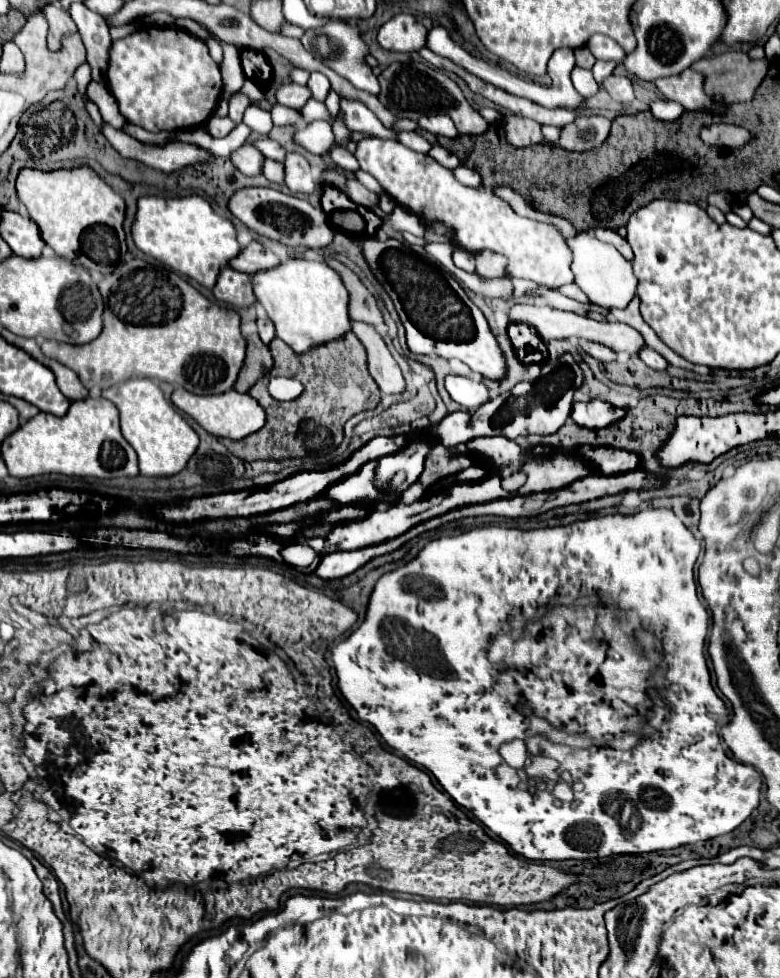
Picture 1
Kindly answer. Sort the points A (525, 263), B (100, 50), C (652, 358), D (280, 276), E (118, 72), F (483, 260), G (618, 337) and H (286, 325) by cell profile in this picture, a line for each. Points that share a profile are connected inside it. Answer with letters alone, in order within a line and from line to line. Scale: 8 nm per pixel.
A
B
C
D H
E
F
G

